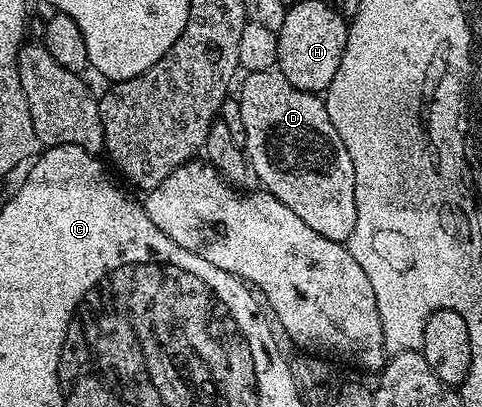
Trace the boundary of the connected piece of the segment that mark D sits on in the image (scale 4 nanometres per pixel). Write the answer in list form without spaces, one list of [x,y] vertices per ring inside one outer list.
[[[277,70],[252,72],[242,84],[242,96],[237,97],[240,118],[244,118],[244,151],[250,161],[250,171],[265,191],[271,192],[288,210],[304,221],[304,226],[316,230],[329,240],[349,241],[356,226],[356,174],[352,170],[352,158],[328,118],[325,99],[321,95],[296,90],[288,78]]]

